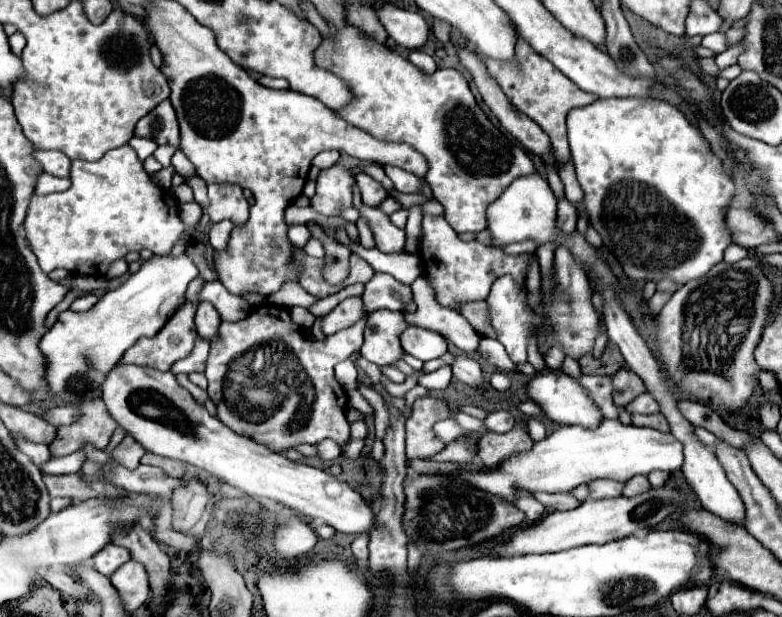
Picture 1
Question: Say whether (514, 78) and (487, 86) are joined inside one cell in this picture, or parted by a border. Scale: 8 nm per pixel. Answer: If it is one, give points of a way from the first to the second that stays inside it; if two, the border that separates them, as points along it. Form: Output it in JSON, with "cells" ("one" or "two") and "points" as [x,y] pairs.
{"cells":"two","points":[[482,57],[488,69],[488,74],[496,79],[496,82],[498,82],[504,94],[510,99],[510,102],[540,127]]}

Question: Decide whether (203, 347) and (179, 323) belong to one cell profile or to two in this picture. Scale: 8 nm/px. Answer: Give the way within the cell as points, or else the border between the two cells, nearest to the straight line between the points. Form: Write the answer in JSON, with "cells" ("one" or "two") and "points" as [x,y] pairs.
{"cells":"two","points":[[170,371],[170,368],[178,360],[182,360],[182,358],[186,358],[190,354],[199,335]]}

